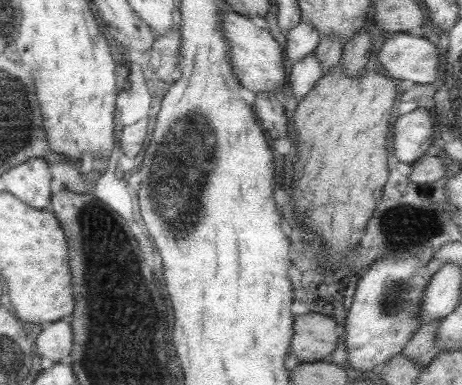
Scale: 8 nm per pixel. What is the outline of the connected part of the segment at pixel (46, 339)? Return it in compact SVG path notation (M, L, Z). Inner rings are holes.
M55 321L46 323L43 330L37 333L33 341L35 346L35 354L40 358L51 360L53 365L59 362L71 362L69 358L69 350L71 350L71 328L65 322Z

